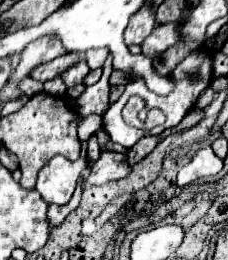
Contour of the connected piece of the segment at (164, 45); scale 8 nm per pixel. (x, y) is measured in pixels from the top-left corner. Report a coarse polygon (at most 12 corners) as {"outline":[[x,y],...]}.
{"outline":[[160,24],[142,42],[142,54],[154,58],[180,40],[174,24]]}

